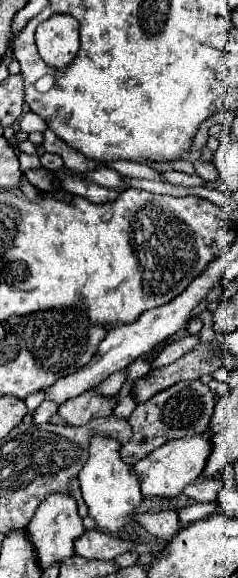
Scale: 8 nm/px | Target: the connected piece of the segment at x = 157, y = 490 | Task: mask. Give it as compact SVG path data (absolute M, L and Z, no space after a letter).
M204 431L202 435L192 435L190 439L172 439L170 443L164 443L158 447L158 451L152 451L152 455L146 455L146 459L140 459L134 465L134 471L140 477L142 483L142 495L152 497L176 497L182 493L182 489L190 483L194 483L202 467L206 467L206 459L210 455L210 431Z

